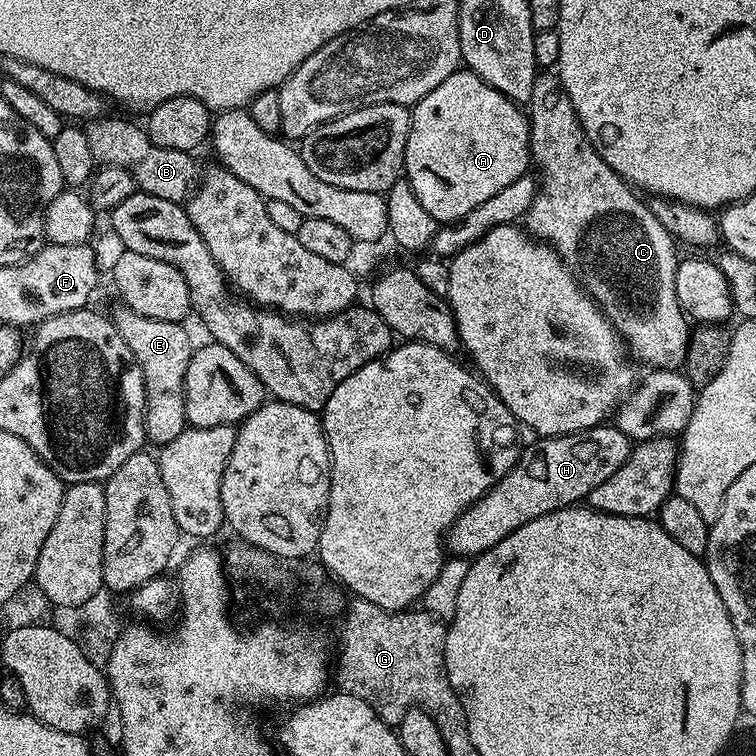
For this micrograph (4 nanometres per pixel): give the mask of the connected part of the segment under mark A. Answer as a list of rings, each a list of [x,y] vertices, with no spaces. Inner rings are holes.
[[[457,70],[439,86],[434,86],[411,109],[412,125],[404,151],[404,171],[409,186],[418,194],[430,215],[438,222],[451,222],[470,214],[486,198],[494,198],[498,190],[510,186],[514,178],[522,178],[529,171],[532,160],[528,118],[525,109],[506,94],[490,86],[478,74]]]

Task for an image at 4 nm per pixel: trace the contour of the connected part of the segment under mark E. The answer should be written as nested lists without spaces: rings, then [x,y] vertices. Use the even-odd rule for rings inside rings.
[[[118,306],[110,312],[112,324],[126,338],[126,346],[134,354],[138,366],[142,370],[144,389],[146,390],[146,406],[144,407],[144,434],[149,445],[163,446],[174,442],[178,434],[189,427],[186,418],[186,398],[184,383],[186,382],[186,366],[190,366],[190,358],[194,351],[194,343],[188,337],[183,323],[158,322],[158,318],[146,318],[125,306]]]

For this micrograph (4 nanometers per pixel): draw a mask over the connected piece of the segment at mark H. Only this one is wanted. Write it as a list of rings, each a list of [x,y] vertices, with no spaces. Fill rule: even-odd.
[[[605,422],[594,426],[590,430],[582,430],[574,434],[566,434],[565,436],[549,436],[540,438],[535,441],[537,444],[532,444],[528,449],[519,453],[516,465],[512,467],[505,476],[498,480],[484,497],[478,502],[474,502],[458,519],[452,523],[452,528],[446,537],[446,548],[453,557],[475,558],[480,556],[486,550],[490,550],[490,546],[498,546],[498,542],[502,542],[502,538],[506,538],[506,534],[514,534],[514,530],[518,530],[518,526],[526,526],[526,522],[534,522],[534,518],[538,518],[542,514],[550,514],[559,508],[571,508],[579,505],[581,502],[587,501],[590,490],[594,490],[594,486],[602,486],[602,482],[606,482],[606,478],[610,478],[610,474],[615,474],[622,467],[622,462],[626,462],[626,458],[630,458],[634,442],[626,434],[622,434],[622,430],[616,428],[615,423]]]

